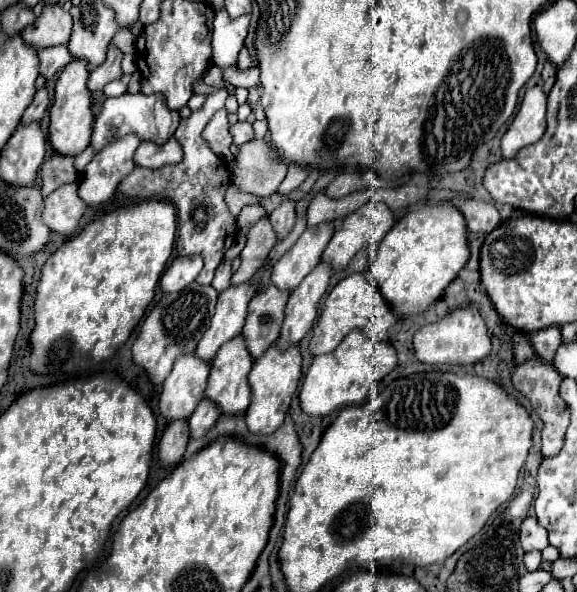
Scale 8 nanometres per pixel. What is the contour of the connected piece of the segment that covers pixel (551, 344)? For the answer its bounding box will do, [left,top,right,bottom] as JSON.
[531,327,561,361]

